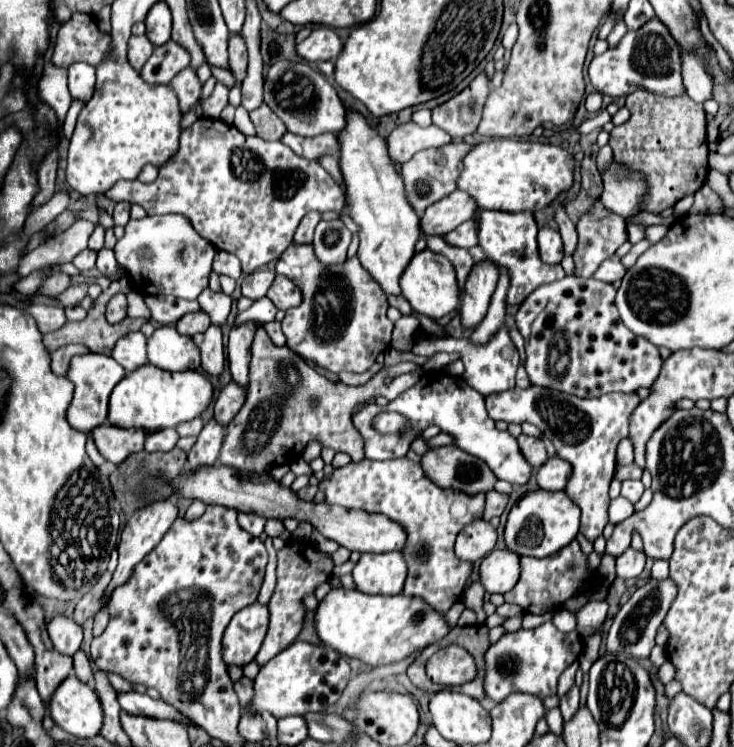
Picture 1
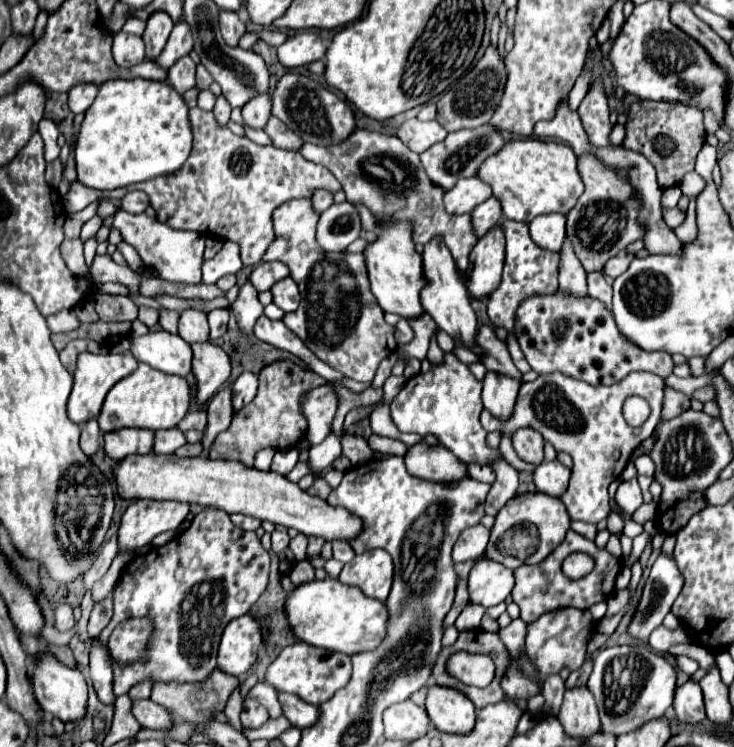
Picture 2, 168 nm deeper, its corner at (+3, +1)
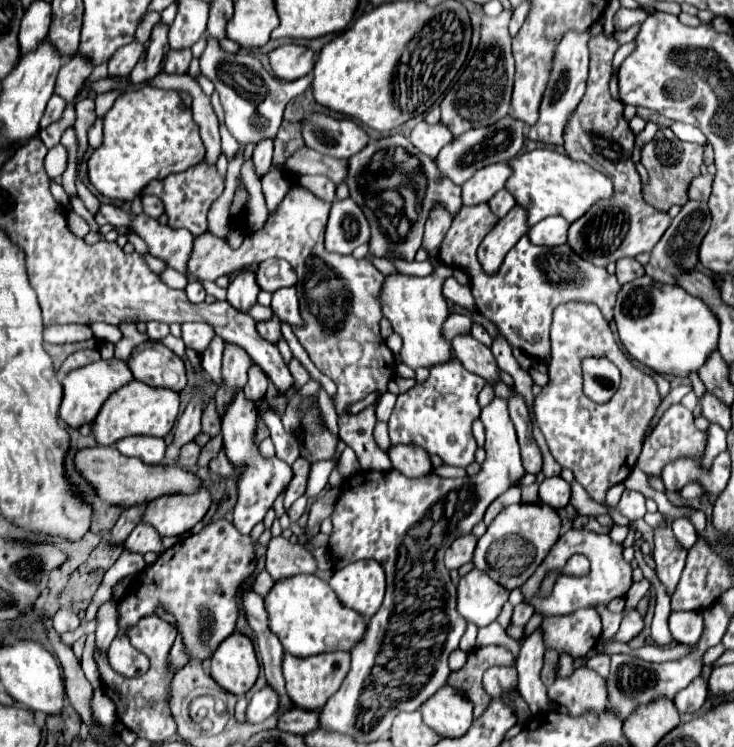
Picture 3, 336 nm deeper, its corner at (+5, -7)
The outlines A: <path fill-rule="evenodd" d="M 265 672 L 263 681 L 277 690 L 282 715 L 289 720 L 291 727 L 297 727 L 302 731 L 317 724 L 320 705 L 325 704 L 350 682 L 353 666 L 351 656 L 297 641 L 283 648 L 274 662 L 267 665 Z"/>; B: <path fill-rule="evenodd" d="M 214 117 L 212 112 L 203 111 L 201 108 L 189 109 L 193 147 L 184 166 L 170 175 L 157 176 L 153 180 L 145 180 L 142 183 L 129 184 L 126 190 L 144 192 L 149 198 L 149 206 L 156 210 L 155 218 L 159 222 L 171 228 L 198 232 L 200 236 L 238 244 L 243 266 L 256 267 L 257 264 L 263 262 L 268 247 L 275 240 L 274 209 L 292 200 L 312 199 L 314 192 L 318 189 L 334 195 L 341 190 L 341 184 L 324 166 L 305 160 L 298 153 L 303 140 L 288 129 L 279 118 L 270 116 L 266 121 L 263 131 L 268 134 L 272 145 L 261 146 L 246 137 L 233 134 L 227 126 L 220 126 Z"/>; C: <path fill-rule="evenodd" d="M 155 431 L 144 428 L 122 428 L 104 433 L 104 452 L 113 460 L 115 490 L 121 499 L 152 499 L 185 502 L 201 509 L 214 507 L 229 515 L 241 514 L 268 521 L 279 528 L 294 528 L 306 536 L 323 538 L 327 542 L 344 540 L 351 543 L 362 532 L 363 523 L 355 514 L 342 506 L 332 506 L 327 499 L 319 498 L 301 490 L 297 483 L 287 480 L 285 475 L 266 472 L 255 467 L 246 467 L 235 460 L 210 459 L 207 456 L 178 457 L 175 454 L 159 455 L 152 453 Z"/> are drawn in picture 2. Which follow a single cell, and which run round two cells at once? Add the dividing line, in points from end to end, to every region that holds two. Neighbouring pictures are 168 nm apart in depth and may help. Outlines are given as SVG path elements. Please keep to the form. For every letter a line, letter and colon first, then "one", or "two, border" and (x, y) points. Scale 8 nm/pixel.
A: two, border (277, 693), (287, 692), (296, 695), (304, 702), (318, 707)
B: two, border (270, 145), (284, 149), (297, 151)
C: two, border (151, 451), (143, 454), (134, 453), (127, 455), (113, 463)

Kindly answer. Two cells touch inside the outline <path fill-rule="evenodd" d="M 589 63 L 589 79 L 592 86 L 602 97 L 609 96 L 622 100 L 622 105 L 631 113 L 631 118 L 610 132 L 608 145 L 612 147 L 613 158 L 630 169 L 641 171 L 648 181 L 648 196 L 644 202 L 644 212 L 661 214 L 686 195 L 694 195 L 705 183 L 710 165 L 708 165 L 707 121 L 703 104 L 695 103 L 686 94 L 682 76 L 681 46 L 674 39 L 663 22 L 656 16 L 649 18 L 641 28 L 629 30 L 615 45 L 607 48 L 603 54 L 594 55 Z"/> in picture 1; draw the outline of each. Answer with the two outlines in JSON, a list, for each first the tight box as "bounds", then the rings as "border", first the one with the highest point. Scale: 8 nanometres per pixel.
[{"bounds":[588,16,686,100],"border":[[[656,16],[649,18],[649,21],[641,25],[641,28],[629,30],[615,47],[607,48],[603,54],[595,54],[592,60],[588,65],[588,77],[591,79],[592,86],[597,92],[602,94],[602,97],[607,95],[623,100],[627,98],[627,95],[637,92],[637,90],[645,90],[656,96],[669,98],[680,97],[686,94],[682,76],[681,46],[674,39],[668,27]]]},{"bounds":[608,90,710,214],"border":[[[637,90],[622,100],[622,105],[631,113],[631,118],[619,126],[614,126],[610,132],[608,145],[612,147],[613,158],[621,164],[627,164],[630,169],[641,171],[648,181],[648,196],[644,202],[644,212],[661,214],[686,195],[694,195],[705,183],[710,165],[708,165],[707,121],[703,104],[690,100],[687,94],[680,97],[656,96],[645,90]]]}]

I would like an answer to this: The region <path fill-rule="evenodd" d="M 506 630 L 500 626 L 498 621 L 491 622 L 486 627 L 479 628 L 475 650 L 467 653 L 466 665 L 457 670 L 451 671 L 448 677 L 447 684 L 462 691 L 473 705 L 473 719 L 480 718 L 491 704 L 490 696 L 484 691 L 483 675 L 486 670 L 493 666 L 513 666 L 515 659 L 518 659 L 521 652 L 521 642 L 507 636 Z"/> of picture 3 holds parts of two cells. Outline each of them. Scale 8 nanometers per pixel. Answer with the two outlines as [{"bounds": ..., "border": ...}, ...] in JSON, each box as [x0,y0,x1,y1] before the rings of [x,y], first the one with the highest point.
[{"bounds":[475,621,521,659],"border":[[[498,621],[491,622],[486,627],[479,628],[475,649],[486,646],[497,645],[508,648],[515,659],[518,659],[521,652],[521,642],[507,636],[506,630],[500,626]]]},{"bounds":[447,645,515,719],"border":[[[491,645],[482,647],[479,649],[472,650],[472,652],[467,653],[466,665],[457,670],[457,672],[451,671],[450,677],[448,677],[447,684],[457,688],[457,690],[462,691],[469,700],[472,701],[473,705],[473,719],[480,718],[482,714],[488,709],[489,704],[491,704],[490,696],[484,691],[483,687],[483,675],[486,670],[492,668],[493,666],[513,666],[515,665],[515,657],[512,652],[505,648],[505,646]]]}]

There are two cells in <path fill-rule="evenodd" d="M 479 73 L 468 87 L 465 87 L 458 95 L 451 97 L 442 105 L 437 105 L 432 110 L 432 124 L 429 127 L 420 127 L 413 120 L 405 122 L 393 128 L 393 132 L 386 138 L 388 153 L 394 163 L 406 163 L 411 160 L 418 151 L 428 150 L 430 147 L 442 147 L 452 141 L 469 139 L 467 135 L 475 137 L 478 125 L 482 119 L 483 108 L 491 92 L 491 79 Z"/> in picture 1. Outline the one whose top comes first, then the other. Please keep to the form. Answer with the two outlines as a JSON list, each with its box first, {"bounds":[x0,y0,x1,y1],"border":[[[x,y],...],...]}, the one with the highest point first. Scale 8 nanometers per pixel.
[{"bounds":[432,73,491,141],"border":[[[479,73],[468,87],[465,87],[458,95],[451,97],[449,101],[445,101],[442,105],[437,105],[432,110],[432,124],[447,131],[451,135],[453,141],[462,139],[469,139],[467,135],[475,137],[478,125],[482,119],[483,108],[488,100],[491,92],[491,79],[485,75],[486,73]]]},{"bounds":[386,120,452,164],"border":[[[413,120],[393,128],[393,132],[386,138],[392,161],[401,164],[411,160],[418,151],[442,147],[452,141],[451,135],[435,124],[420,127]]]}]

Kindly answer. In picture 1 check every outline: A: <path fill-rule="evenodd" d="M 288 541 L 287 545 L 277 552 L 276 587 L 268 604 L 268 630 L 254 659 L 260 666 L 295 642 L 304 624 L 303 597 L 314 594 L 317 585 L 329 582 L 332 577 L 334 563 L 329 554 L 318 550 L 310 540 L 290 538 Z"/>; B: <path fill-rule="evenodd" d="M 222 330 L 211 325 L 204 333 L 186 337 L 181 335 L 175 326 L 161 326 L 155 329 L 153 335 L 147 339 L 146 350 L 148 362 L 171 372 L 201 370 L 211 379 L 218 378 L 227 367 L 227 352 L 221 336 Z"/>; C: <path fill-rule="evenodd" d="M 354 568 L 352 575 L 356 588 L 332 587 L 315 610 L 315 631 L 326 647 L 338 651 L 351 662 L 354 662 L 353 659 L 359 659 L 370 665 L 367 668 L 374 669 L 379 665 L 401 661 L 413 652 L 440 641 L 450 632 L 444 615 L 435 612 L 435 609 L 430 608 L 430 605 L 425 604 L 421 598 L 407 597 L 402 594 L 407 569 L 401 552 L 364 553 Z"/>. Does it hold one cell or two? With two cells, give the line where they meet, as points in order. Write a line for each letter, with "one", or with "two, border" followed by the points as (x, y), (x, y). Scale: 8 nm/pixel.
A: one
B: two, border (192, 337), (192, 342), (199, 353), (199, 367), (201, 369)
C: two, border (356, 588), (368, 594), (401, 594)

